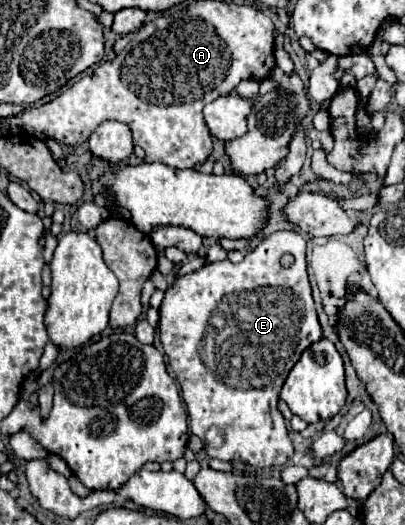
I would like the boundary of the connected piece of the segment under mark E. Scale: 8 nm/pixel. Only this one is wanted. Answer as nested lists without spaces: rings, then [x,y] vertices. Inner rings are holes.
[[[275,232],[263,238],[255,250],[247,252],[239,264],[233,264],[231,260],[211,262],[177,278],[165,292],[159,316],[161,344],[177,382],[181,384],[181,396],[187,404],[191,432],[203,440],[209,426],[225,430],[225,452],[207,452],[209,458],[243,462],[255,468],[287,464],[293,456],[293,444],[289,440],[287,426],[281,424],[281,428],[273,424],[271,404],[279,400],[287,374],[301,354],[323,338],[305,270],[305,238],[297,232]],[[285,252],[295,258],[289,268],[279,264]]]

